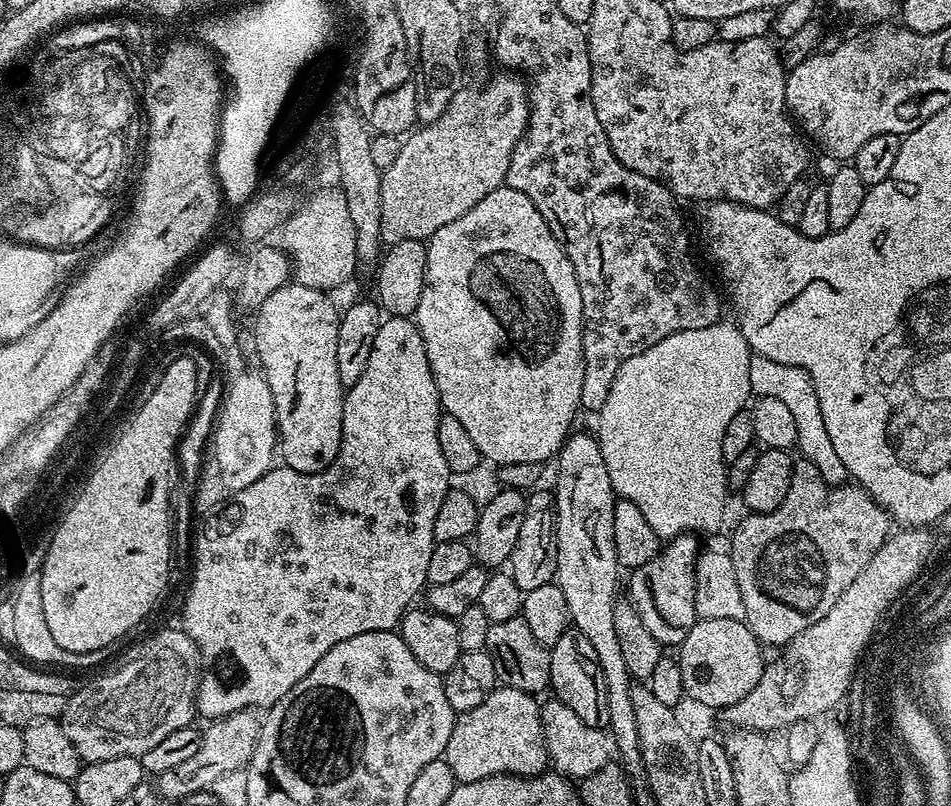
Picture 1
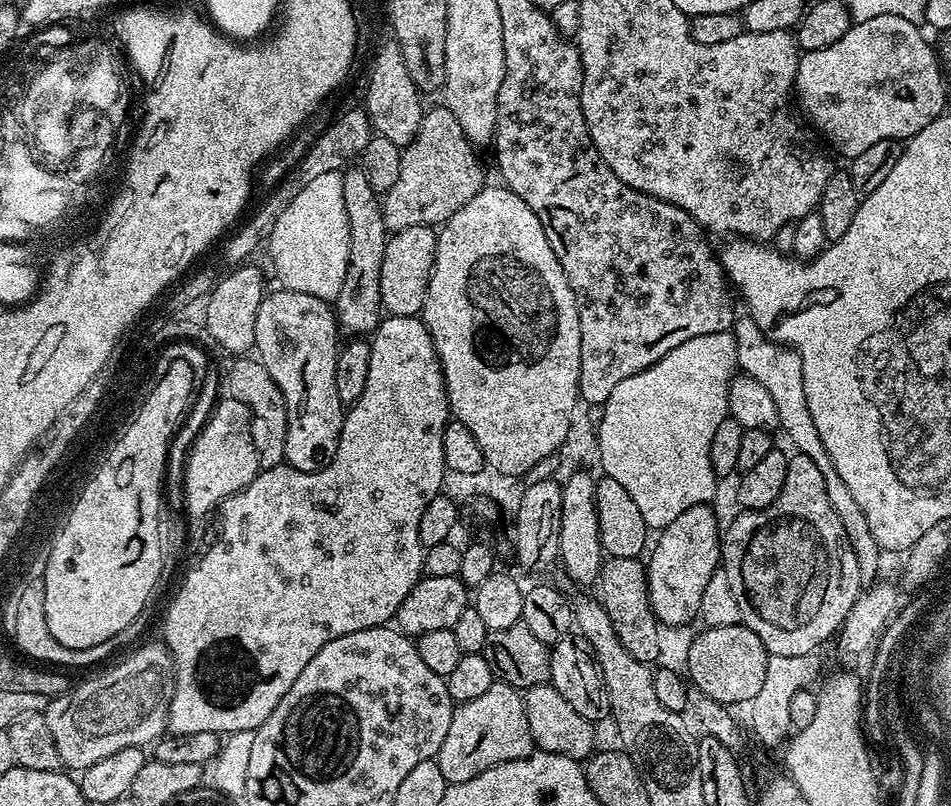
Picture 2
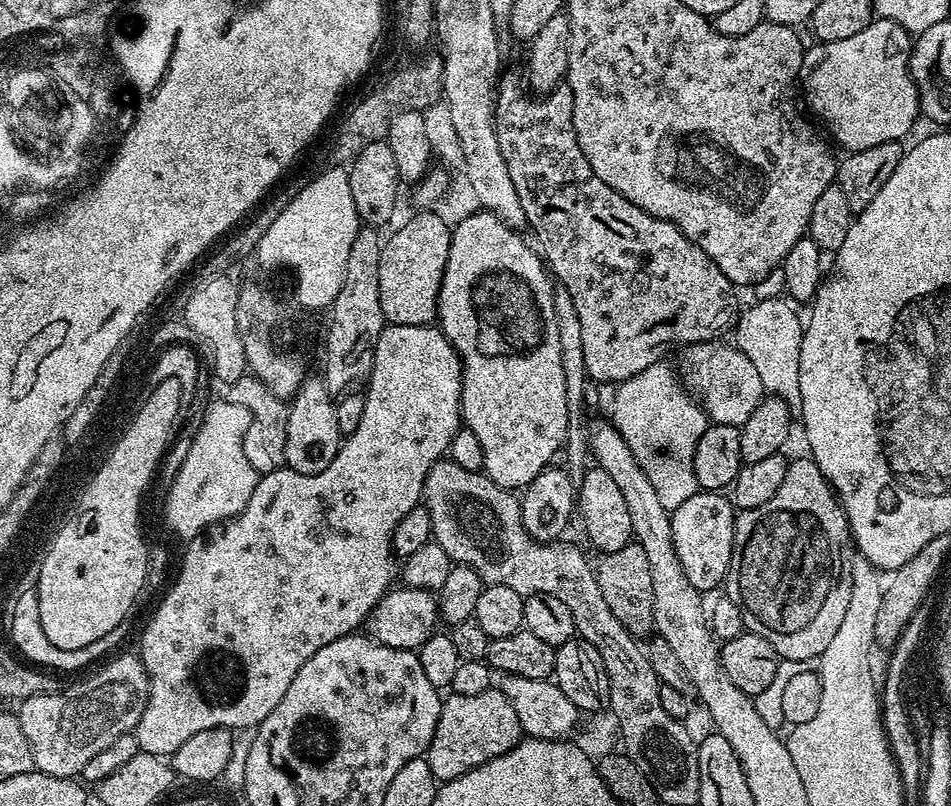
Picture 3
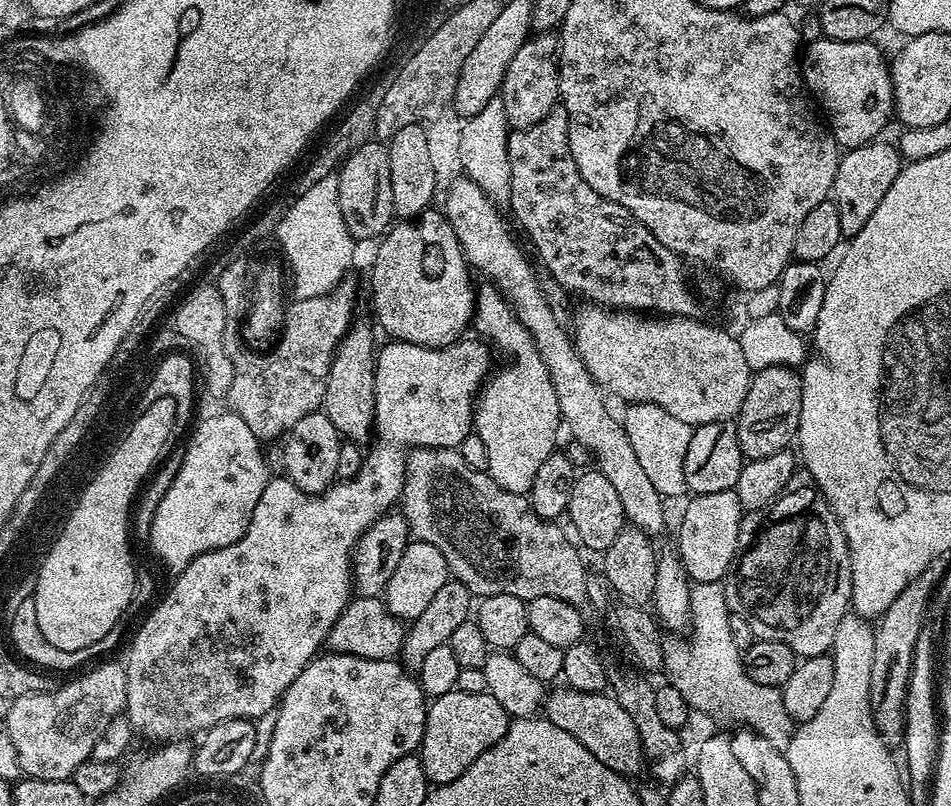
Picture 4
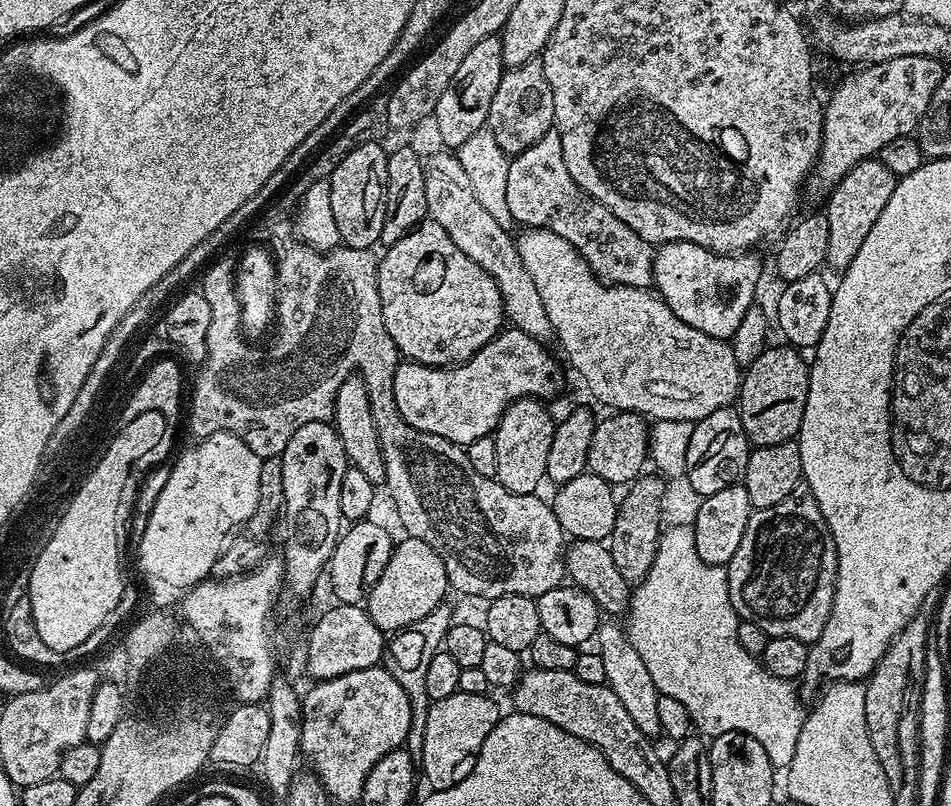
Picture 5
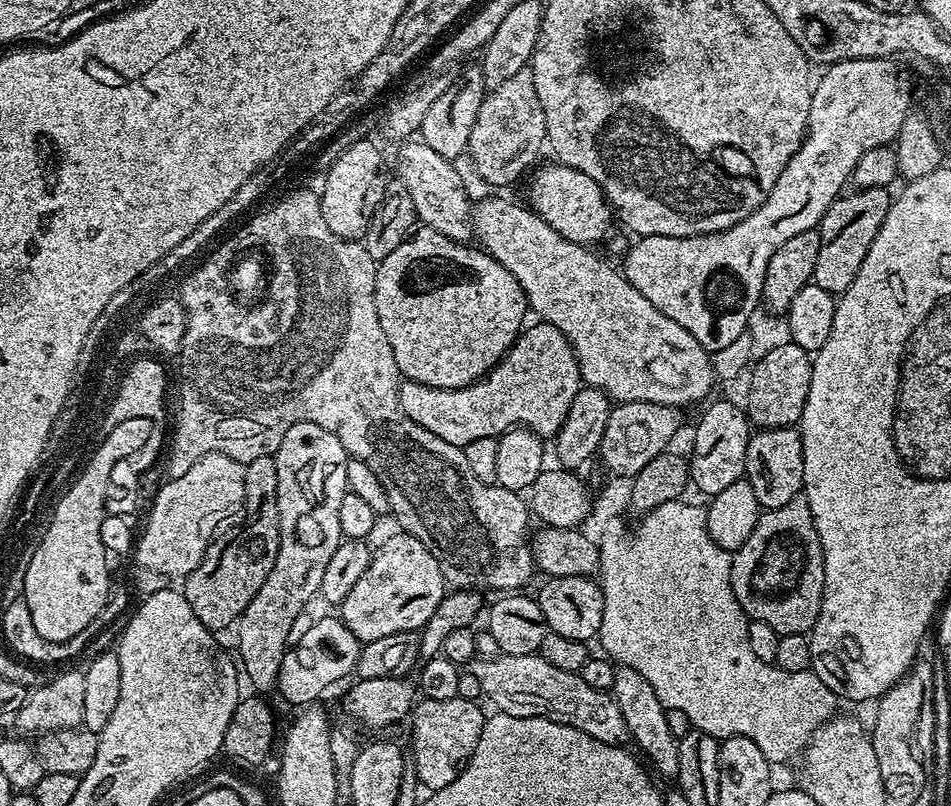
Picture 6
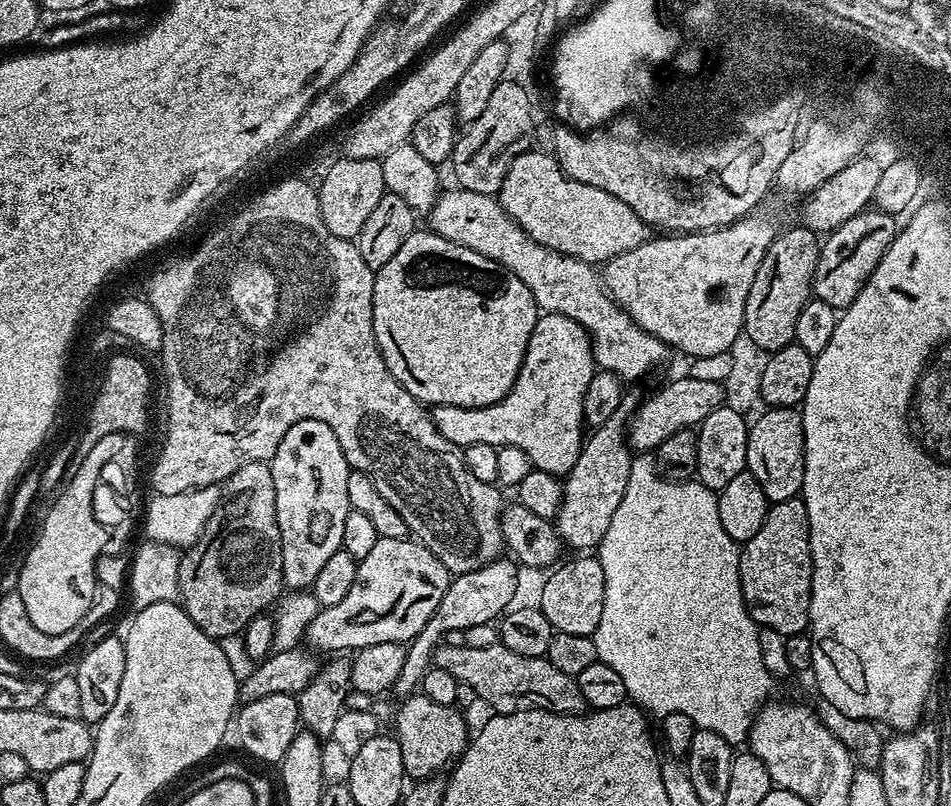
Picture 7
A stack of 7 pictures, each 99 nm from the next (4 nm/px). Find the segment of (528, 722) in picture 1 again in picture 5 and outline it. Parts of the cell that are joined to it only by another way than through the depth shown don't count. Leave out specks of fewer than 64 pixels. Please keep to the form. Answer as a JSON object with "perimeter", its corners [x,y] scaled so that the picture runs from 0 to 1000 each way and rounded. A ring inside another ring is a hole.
{"perimeter":[[[483,857],[473,861],[473,866],[453,870],[444,922],[444,940],[440,949],[445,971],[447,968],[451,979],[469,980],[486,970],[486,965],[498,955],[507,921],[511,921],[515,906],[519,906],[528,887],[528,880],[515,865],[513,861],[490,861]]]}

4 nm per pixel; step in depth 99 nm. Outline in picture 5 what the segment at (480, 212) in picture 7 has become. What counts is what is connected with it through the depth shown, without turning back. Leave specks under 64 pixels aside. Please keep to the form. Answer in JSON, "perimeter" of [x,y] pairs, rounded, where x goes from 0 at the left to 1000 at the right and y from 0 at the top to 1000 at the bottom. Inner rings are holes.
{"perimeter":[[[551,283],[548,289],[548,293],[542,294],[543,308],[545,315],[548,316],[549,329],[562,347],[566,364],[569,365],[574,391],[578,395],[583,422],[589,426],[590,434],[597,440],[603,459],[610,465],[610,471],[618,480],[619,489],[631,500],[641,505],[639,506],[641,509],[669,511],[687,522],[726,522],[731,525],[742,519],[742,514],[751,514],[751,509],[767,505],[777,493],[780,455],[773,447],[772,434],[767,423],[756,422],[747,414],[738,414],[738,409],[730,409],[730,404],[721,404],[721,400],[717,400],[717,395],[713,395],[709,390],[709,385],[705,385],[705,380],[700,380],[700,375],[695,372],[689,361],[667,355],[654,355],[653,352],[636,352],[620,335],[616,320],[612,320],[612,315],[608,315],[608,310],[604,310],[604,305],[599,305],[599,300],[595,300],[595,295],[587,295],[587,290],[573,283]]]}

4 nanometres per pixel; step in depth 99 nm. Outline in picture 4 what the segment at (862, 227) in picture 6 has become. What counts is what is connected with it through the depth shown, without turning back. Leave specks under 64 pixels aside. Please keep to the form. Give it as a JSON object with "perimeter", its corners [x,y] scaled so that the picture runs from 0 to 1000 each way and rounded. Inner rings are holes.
{"perimeter":[[[930,171],[916,174],[914,179],[903,179],[901,184],[893,184],[881,201],[881,216],[877,216],[874,247],[881,256],[881,270],[885,275],[887,293],[895,295],[915,275],[915,266],[923,261],[923,251],[932,246],[932,236],[940,231],[940,221],[944,221],[948,207],[948,195],[941,177],[933,179]]]}

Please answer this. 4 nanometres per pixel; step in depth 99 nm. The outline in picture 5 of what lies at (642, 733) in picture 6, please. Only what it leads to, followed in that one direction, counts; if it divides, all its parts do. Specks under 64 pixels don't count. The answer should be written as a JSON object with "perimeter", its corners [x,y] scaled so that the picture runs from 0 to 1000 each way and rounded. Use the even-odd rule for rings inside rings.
{"perimeter":[[[632,770],[627,788],[627,806],[633,816],[633,826],[636,828],[636,847],[646,856],[650,868],[658,880],[658,886],[667,893],[667,898],[677,911],[683,916],[695,912],[695,896],[692,885],[691,852],[683,837],[683,831],[677,825],[675,816],[671,813],[671,806],[667,805],[666,799],[660,794],[657,780],[649,770]]]}

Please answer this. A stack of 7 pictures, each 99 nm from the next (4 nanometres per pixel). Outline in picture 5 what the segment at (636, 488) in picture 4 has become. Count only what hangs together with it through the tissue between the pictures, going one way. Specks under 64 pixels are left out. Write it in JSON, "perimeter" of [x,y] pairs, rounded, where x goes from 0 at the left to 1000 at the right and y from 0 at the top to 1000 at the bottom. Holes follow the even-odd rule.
{"perimeter":[[[469,186],[453,190],[447,197],[446,220],[449,269],[461,275],[469,290],[473,292],[473,298],[519,345],[529,367],[533,398],[564,422],[569,424],[578,422],[583,414],[578,395],[574,391],[574,382],[570,377],[569,365],[566,364],[562,347],[549,329],[549,320],[545,315],[539,292],[528,284],[510,258],[507,258],[496,234],[494,222],[479,194]]]}

